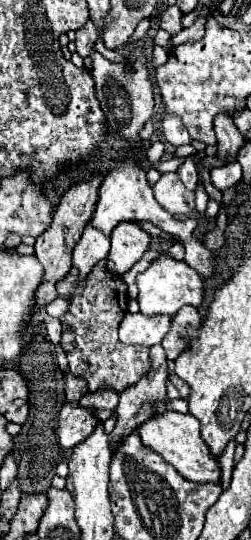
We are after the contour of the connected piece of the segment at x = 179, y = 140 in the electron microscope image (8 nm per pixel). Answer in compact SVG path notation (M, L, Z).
M166 115L162 119L162 133L172 147L182 147L182 145L192 143L186 127L180 123L180 117L176 117L176 115Z

